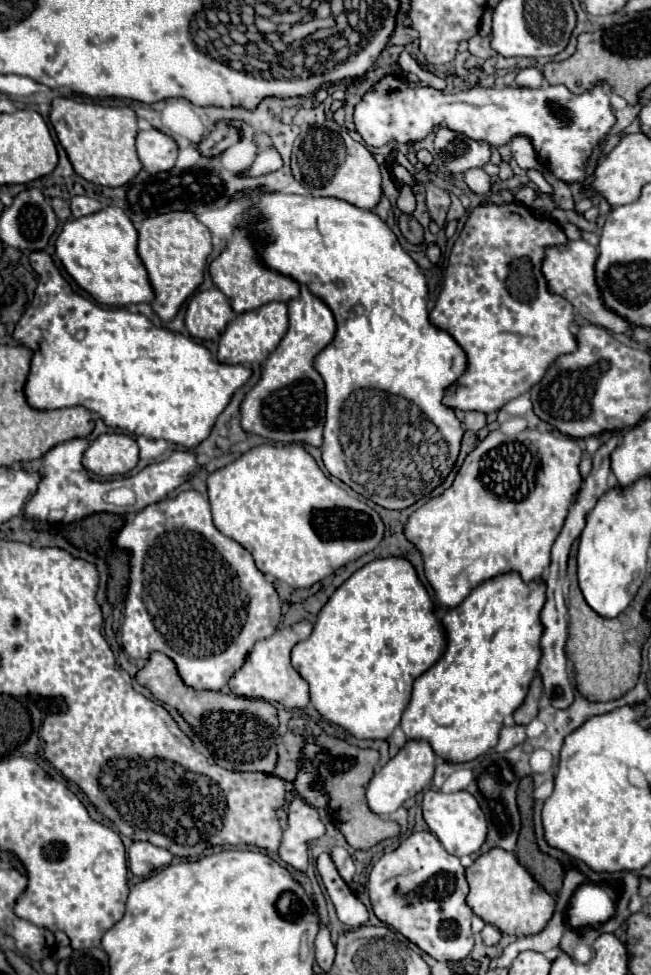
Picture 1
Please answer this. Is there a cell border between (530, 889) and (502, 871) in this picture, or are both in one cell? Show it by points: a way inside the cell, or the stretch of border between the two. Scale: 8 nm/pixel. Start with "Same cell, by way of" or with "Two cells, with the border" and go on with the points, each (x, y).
Same cell, by way of (514, 881)

